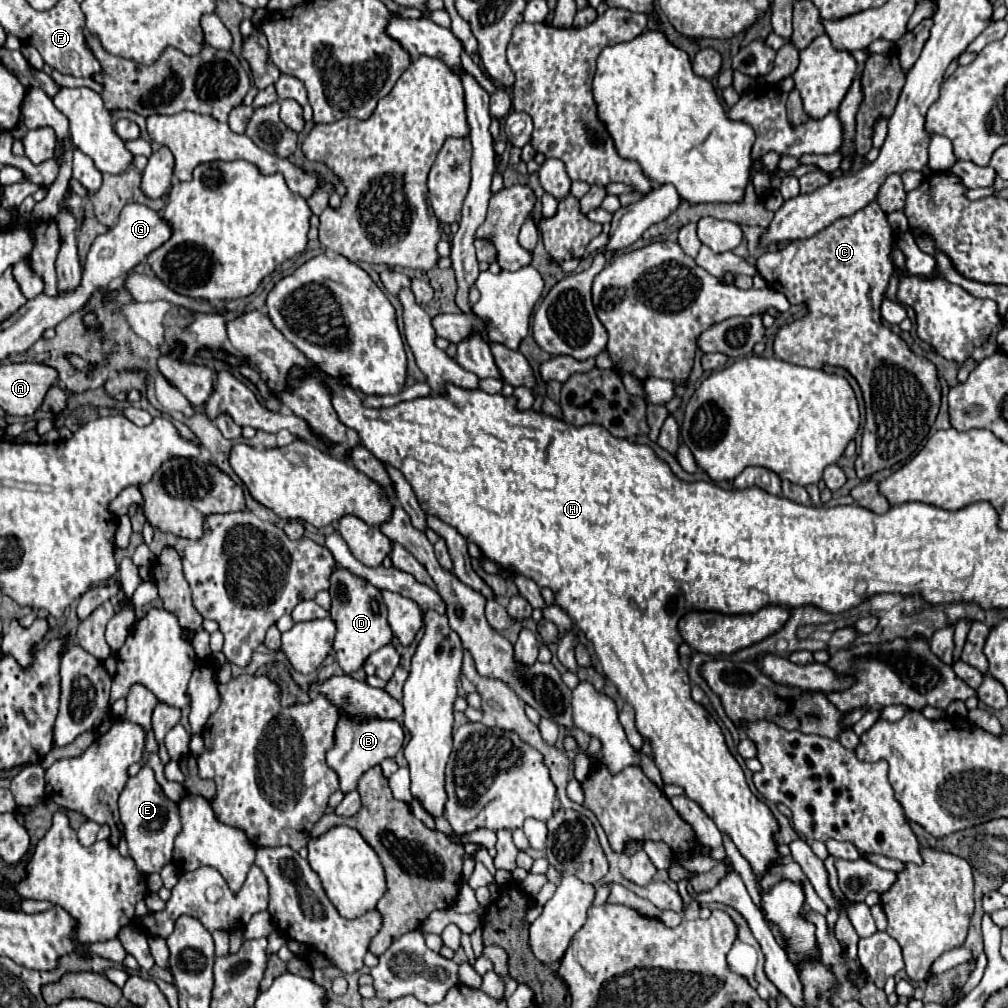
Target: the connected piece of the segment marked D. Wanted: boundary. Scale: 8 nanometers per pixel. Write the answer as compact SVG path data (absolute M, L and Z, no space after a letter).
M337 569L335 575L331 575L331 617L337 623L337 635L333 641L335 657L345 675L357 671L363 667L367 657L381 649L383 645L389 645L393 639L391 627L387 623L387 605L383 603L381 591L371 587L369 583L363 583L363 579L351 575L347 569Z

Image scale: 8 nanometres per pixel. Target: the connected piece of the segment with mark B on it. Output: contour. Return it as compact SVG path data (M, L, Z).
M339 711L339 721L335 727L335 741L333 747L327 751L327 765L337 773L339 777L339 789L343 793L349 793L357 789L359 777L379 765L385 757L395 757L397 751L403 747L401 739L401 725L393 719L367 719L367 721L355 721L353 717L347 717Z

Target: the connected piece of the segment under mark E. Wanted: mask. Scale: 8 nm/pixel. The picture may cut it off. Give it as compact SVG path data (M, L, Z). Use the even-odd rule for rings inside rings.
M143 765L141 771L131 777L119 797L119 815L129 843L129 855L135 859L141 873L151 875L161 871L173 859L173 841L181 833L179 807L167 799L153 777L153 771Z

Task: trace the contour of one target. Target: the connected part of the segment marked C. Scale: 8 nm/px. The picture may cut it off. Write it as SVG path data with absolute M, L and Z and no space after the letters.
M873 201L865 209L859 209L849 217L833 221L829 227L825 227L809 239L793 241L785 249L765 253L757 259L757 271L767 281L767 287L783 293L791 305L805 303L809 311L801 321L795 321L779 329L775 337L775 355L793 365L823 367L827 363L843 367L857 379L863 391L867 419L861 453L855 461L855 471L859 479L865 479L875 471L893 467L895 463L909 459L927 439L929 429L935 423L935 417L941 407L941 385L937 381L939 377L935 365L915 355L907 347L907 343L889 327L883 327L881 321L881 301L893 275L889 259L891 243L893 229L887 223L887 217L881 211L879 203Z

